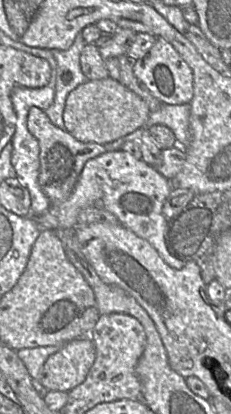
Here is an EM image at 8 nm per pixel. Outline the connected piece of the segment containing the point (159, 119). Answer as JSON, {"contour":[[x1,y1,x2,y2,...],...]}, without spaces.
{"contour":[[190,103,188,104,164,104,150,113,146,127,164,125,172,130,177,146,186,150,190,142]]}

